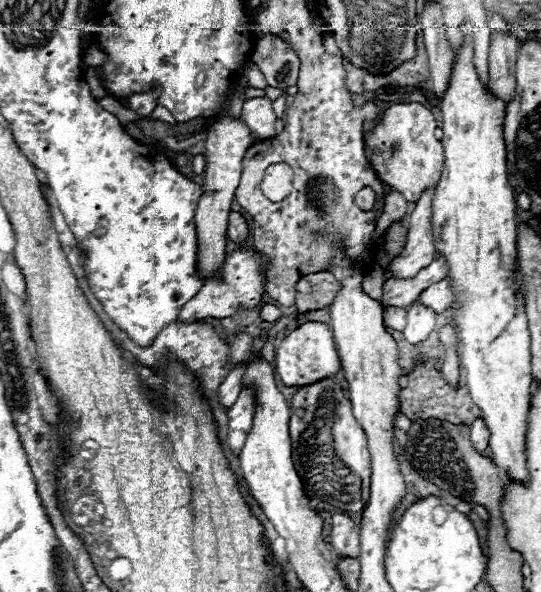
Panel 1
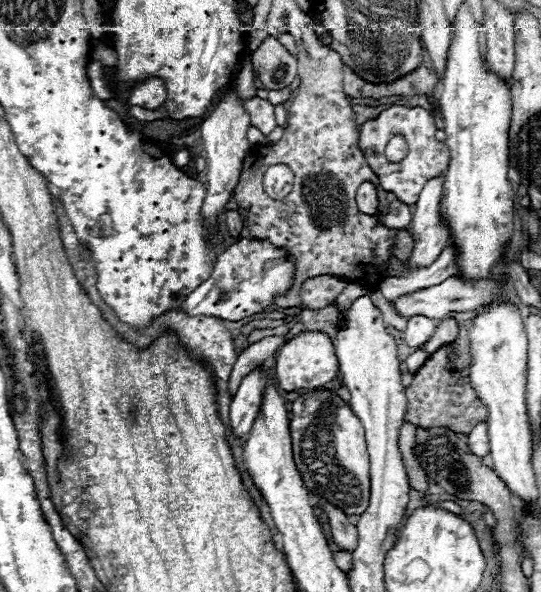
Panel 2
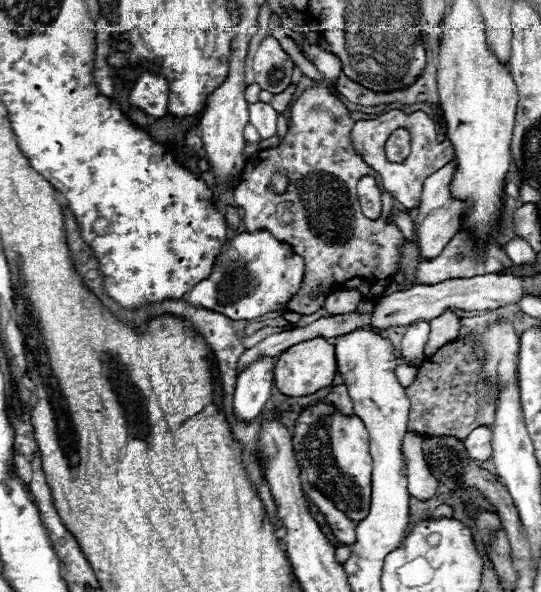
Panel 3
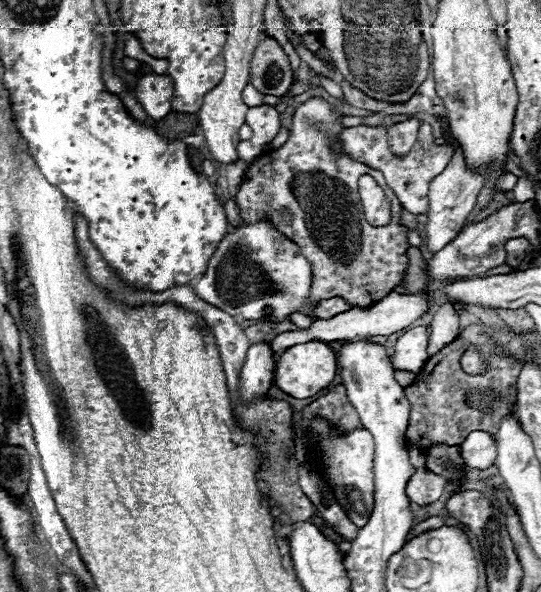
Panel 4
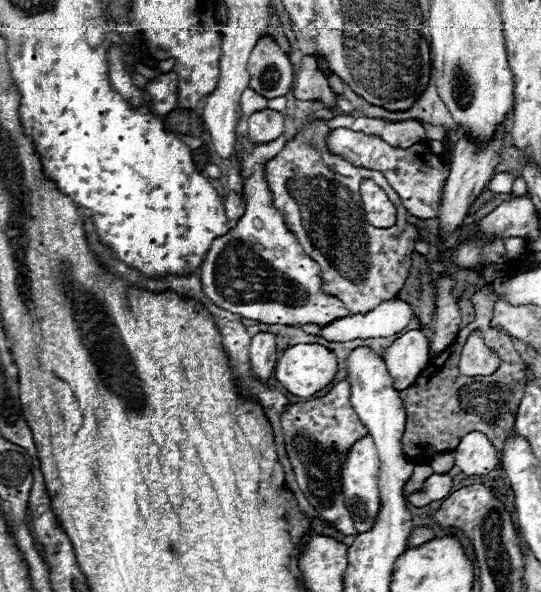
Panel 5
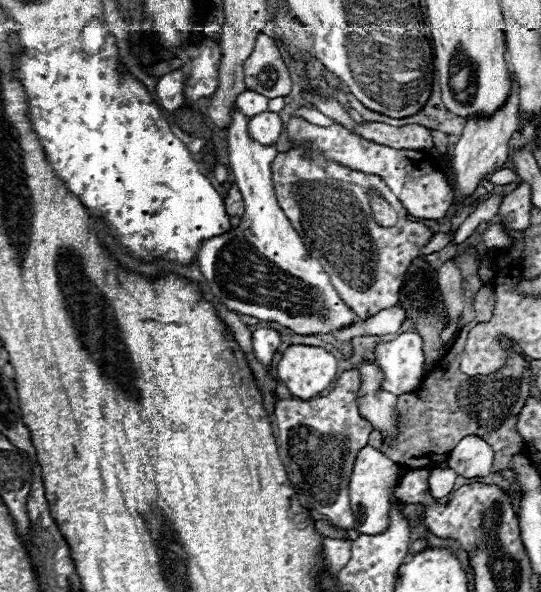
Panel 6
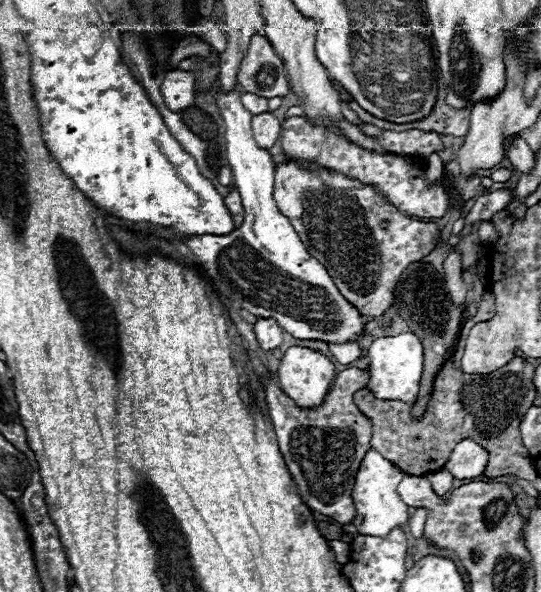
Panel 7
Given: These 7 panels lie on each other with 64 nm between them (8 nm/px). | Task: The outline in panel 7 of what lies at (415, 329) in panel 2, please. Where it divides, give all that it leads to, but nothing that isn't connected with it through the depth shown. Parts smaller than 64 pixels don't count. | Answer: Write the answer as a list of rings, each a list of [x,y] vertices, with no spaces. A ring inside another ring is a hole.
[[[412,332],[378,338],[372,342],[368,350],[368,358],[370,358],[370,364],[368,364],[370,382],[366,388],[372,392],[372,396],[378,400],[400,400],[412,406],[418,398],[420,378],[424,370],[424,354],[422,354],[420,340]]]

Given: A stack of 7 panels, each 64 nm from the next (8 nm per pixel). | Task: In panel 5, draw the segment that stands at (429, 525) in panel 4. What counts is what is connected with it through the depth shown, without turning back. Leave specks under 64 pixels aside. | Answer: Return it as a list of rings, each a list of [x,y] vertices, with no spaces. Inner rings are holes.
[[[422,526],[415,528],[409,538],[410,547],[419,547],[423,543],[430,541],[434,538],[434,529],[429,526]]]

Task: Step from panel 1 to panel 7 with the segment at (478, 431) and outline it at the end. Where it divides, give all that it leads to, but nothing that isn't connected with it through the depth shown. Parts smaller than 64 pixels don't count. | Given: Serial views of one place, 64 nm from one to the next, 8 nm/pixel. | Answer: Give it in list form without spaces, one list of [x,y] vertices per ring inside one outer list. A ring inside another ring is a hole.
[[[462,440],[452,450],[444,468],[458,480],[472,480],[484,474],[486,462],[488,462],[488,452],[484,448],[480,448],[472,440]]]

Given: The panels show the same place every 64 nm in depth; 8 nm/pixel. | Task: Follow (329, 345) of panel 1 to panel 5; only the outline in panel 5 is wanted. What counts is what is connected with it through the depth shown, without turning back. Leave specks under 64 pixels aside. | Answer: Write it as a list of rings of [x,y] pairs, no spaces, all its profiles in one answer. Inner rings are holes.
[[[296,344],[284,350],[276,362],[278,382],[294,396],[310,398],[324,390],[338,372],[332,350],[320,344]]]

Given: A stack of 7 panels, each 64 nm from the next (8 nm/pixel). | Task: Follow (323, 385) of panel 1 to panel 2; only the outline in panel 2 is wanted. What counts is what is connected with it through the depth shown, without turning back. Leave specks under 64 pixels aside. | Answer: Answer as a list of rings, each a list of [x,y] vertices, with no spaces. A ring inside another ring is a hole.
[[[326,390],[304,392],[292,404],[292,450],[308,492],[318,494],[348,516],[360,516],[370,498],[370,458],[366,452],[364,428],[336,394]]]

